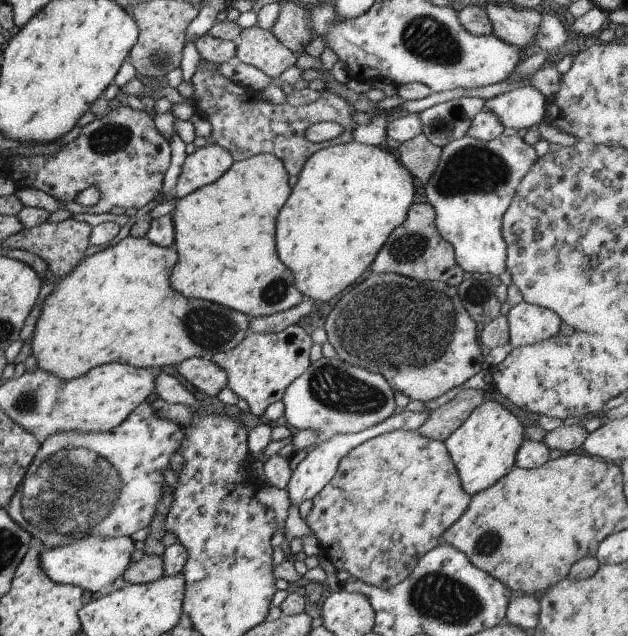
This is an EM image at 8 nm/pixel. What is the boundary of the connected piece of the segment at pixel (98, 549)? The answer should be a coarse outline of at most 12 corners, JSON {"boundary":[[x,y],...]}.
{"boundary":[[130,537],[39,544],[51,581],[96,596],[132,562]]}

